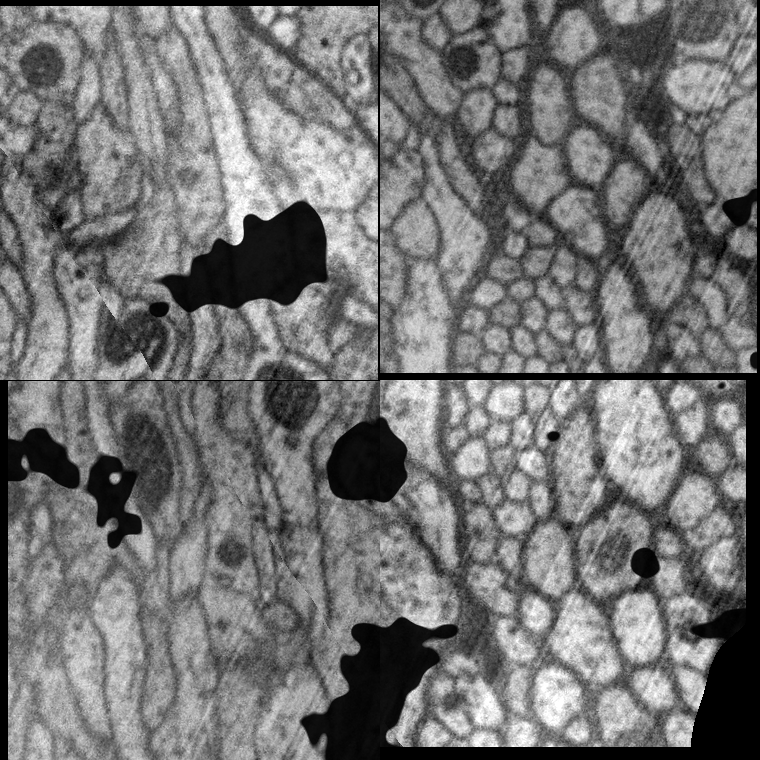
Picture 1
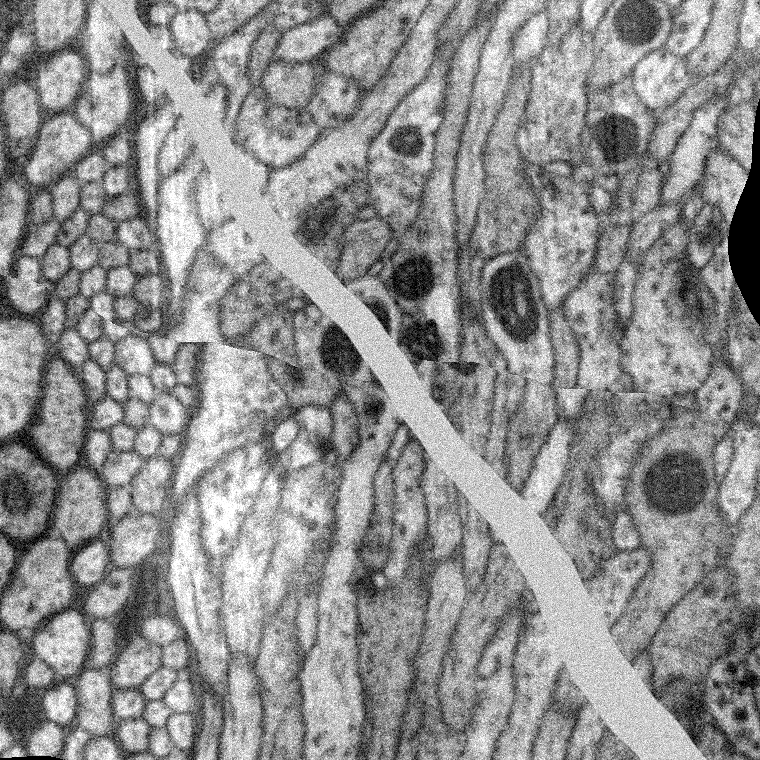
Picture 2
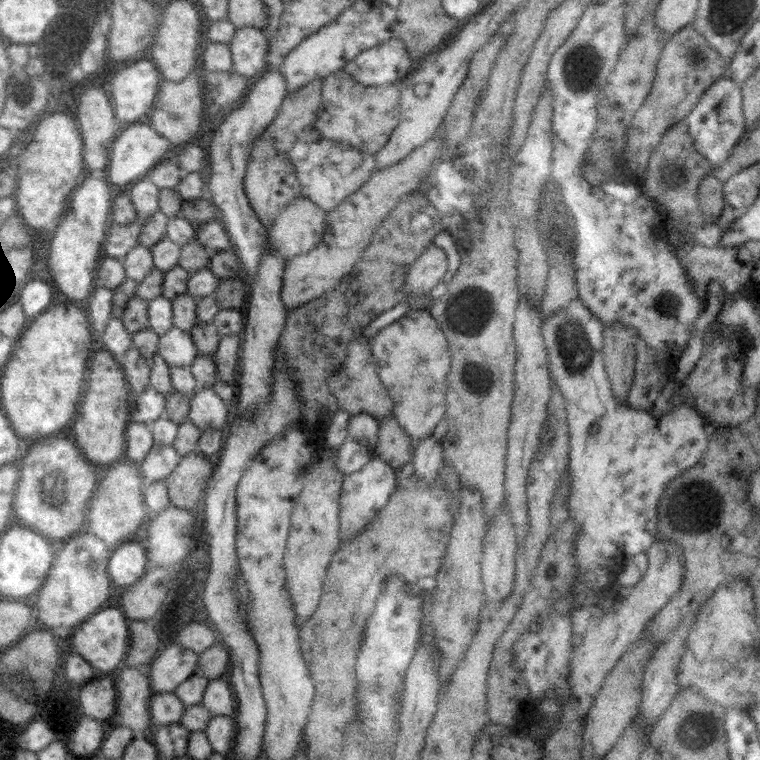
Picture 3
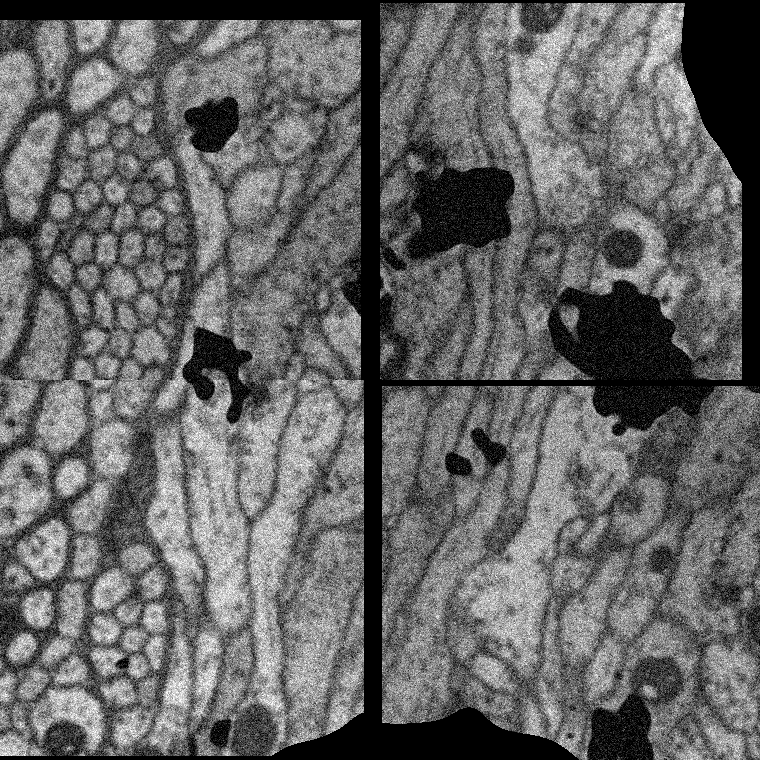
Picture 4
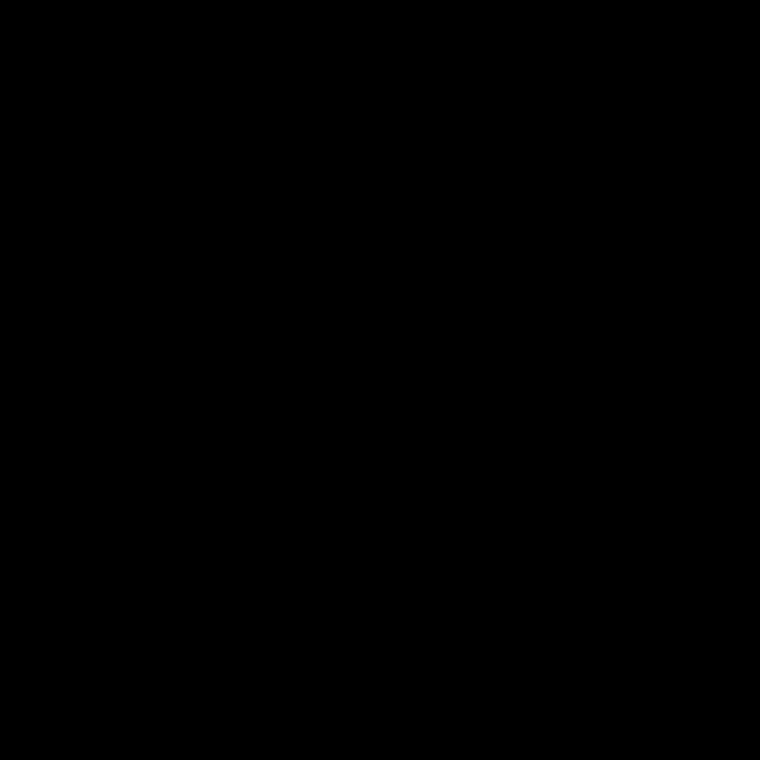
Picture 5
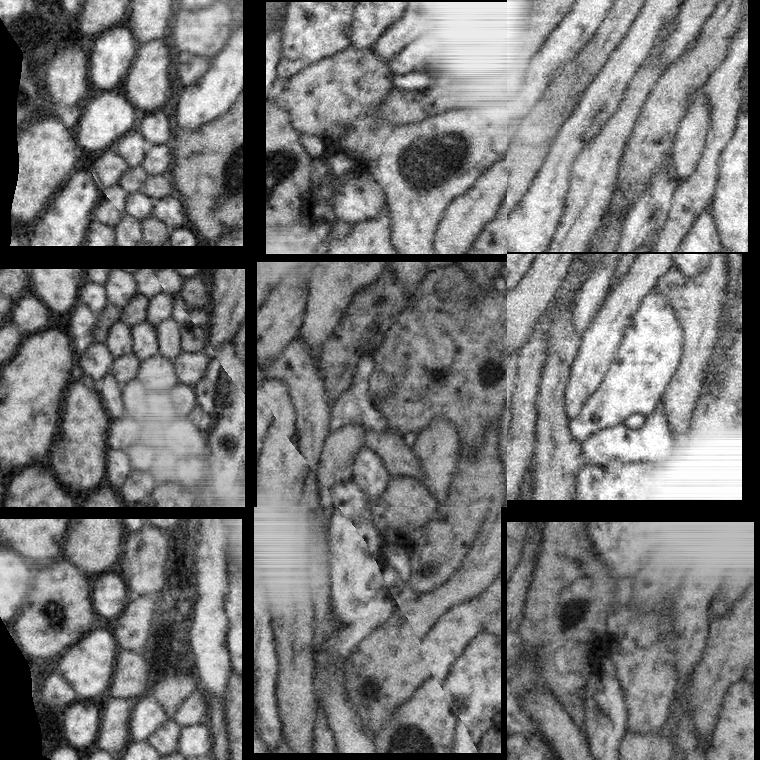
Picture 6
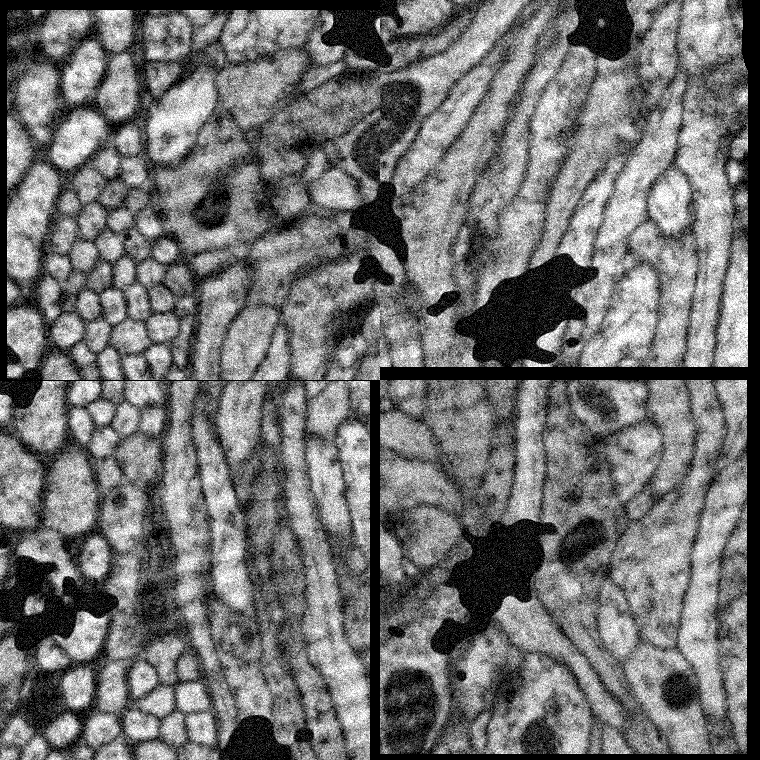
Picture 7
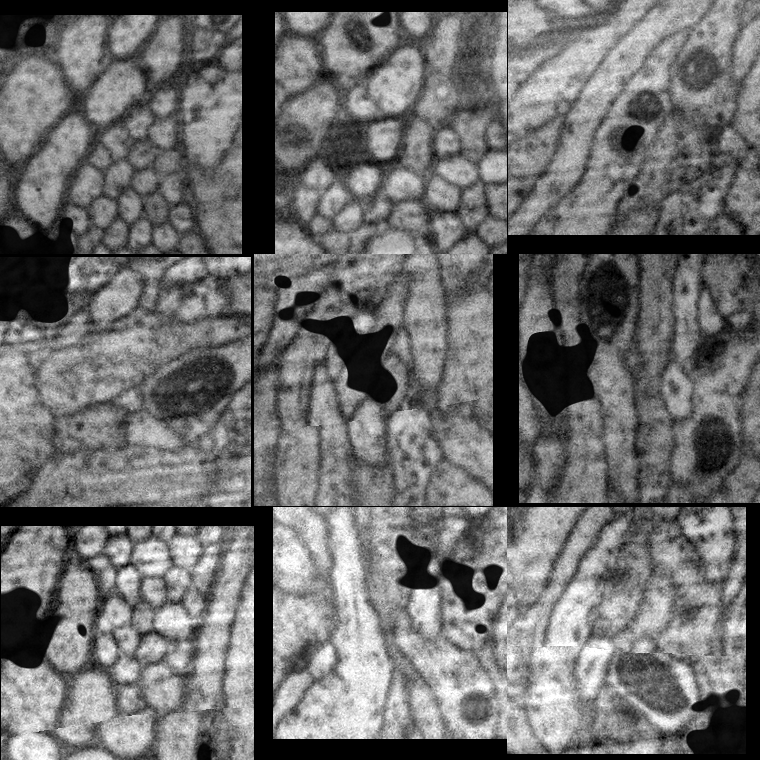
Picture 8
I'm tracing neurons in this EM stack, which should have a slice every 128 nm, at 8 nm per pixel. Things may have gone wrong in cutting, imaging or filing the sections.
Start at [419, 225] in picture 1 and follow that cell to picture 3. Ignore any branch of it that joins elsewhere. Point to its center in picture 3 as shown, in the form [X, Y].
[299, 227]

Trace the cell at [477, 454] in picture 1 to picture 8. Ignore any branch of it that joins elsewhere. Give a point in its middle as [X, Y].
[172, 622]

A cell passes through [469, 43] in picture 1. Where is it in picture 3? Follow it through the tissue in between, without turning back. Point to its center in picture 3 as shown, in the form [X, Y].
[246, 10]

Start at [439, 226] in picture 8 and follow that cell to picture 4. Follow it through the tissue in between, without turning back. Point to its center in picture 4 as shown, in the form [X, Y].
[108, 662]

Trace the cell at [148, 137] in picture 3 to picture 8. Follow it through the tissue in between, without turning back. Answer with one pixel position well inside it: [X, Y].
[119, 89]

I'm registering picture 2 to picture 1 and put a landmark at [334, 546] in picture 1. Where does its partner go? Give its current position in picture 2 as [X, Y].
[326, 508]

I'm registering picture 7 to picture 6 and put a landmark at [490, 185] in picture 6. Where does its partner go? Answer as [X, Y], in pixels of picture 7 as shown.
[433, 139]

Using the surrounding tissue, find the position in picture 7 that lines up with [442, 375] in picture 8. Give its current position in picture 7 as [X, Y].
[417, 361]

